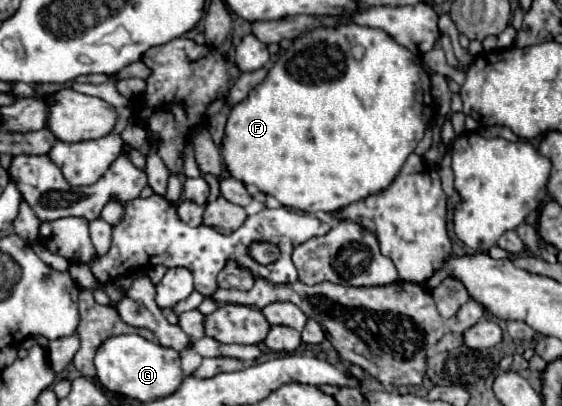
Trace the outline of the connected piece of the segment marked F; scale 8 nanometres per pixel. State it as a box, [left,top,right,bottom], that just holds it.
[220,23,436,213]

